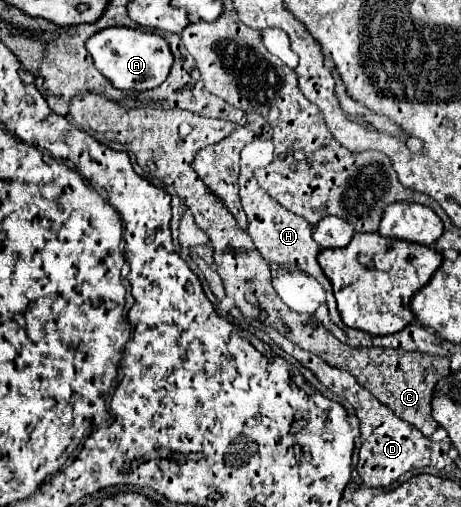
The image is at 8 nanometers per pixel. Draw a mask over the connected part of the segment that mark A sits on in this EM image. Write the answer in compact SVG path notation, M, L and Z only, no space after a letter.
M124 26L104 28L86 42L86 48L96 68L114 84L114 88L120 90L144 92L160 86L168 78L174 62L168 42L154 32L144 32L140 28L124 28Z

